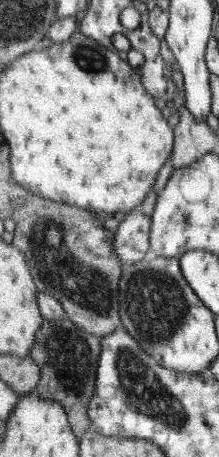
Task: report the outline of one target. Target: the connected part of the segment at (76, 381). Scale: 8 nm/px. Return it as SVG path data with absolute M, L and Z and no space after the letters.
M69 316L61 320L51 320L45 317L37 334L36 343L30 355L41 367L41 378L37 387L38 395L44 399L58 400L65 407L71 426L80 438L91 431L93 425L89 416L89 405L94 401L98 361L100 361L103 348L102 338L90 335L91 333L74 323Z

